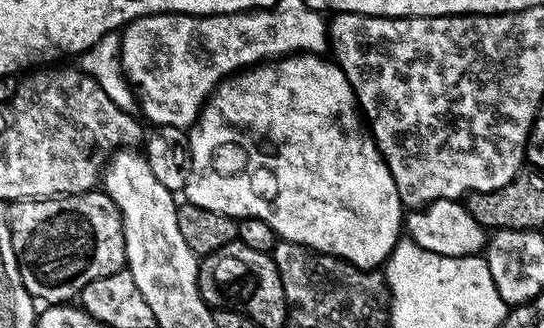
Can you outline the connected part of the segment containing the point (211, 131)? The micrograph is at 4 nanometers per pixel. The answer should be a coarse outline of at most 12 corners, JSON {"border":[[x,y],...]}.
{"border":[[299,52],[221,83],[186,201],[377,270],[395,178],[347,74]]}

